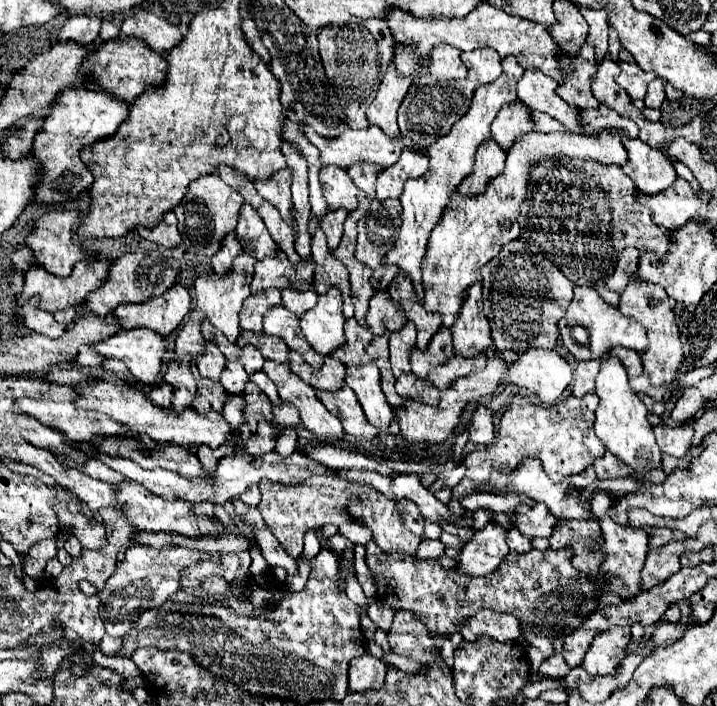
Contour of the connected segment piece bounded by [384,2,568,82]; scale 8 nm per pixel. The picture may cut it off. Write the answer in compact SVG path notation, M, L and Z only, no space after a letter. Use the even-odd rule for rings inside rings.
M486 2L478 4L464 18L432 16L430 20L420 20L420 18L410 16L410 12L402 12L402 8L388 8L384 20L396 40L394 70L398 72L398 76L414 76L414 80L416 80L418 76L426 74L428 68L424 68L424 66L428 66L428 54L432 52L432 48L436 44L452 44L460 50L474 50L474 48L490 46L490 48L498 50L498 54L502 58L508 54L514 54L524 68L538 68L546 76L550 76L558 82L564 82L568 76L568 70L562 68L562 66L566 66L566 62L558 54L560 52L558 44L554 44L554 38L542 24L534 24L530 20L510 16ZM418 56L422 60L420 68L418 68Z

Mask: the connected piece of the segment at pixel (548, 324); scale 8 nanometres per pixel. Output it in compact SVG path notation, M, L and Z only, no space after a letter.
M512 240L502 252L482 268L482 302L492 328L494 346L500 352L524 352L528 348L554 348L560 332L558 320L566 314L574 284L562 270L546 260L542 252L532 252L524 240Z

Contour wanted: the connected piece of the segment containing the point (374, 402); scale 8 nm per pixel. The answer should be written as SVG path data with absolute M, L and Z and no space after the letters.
M374 362L362 366L346 366L346 384L356 392L370 424L386 434L392 420L392 408L386 404L386 396L382 392L378 366Z

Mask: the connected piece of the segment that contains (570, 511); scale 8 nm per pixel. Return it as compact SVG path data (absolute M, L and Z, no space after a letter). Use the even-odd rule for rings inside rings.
M526 458L522 460L514 470L510 472L502 472L502 470L492 470L492 476L490 476L490 482L486 486L482 486L484 490L494 490L494 492L504 492L504 494L520 494L520 496L526 496L534 502L542 502L550 508L550 514L558 520L564 520L564 518L578 518L578 520L590 520L594 518L592 514L592 500L594 500L594 490L586 490L586 488L578 488L576 494L568 492L568 488L560 486L560 484L554 484L544 468L542 468L542 462L538 458Z

